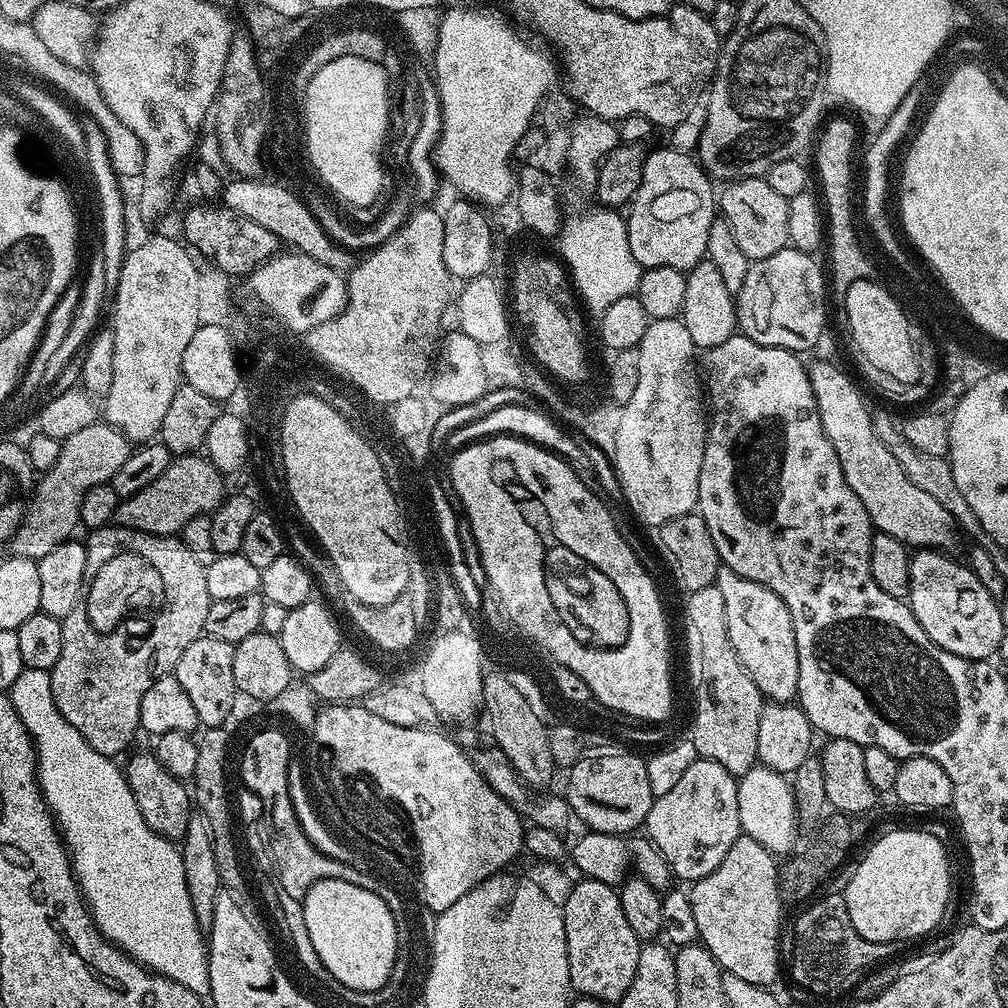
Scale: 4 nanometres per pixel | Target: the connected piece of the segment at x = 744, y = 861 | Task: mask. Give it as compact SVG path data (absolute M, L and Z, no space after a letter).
M740 835L726 858L690 888L696 935L727 975L772 986L780 972L780 877L778 860L754 838Z

